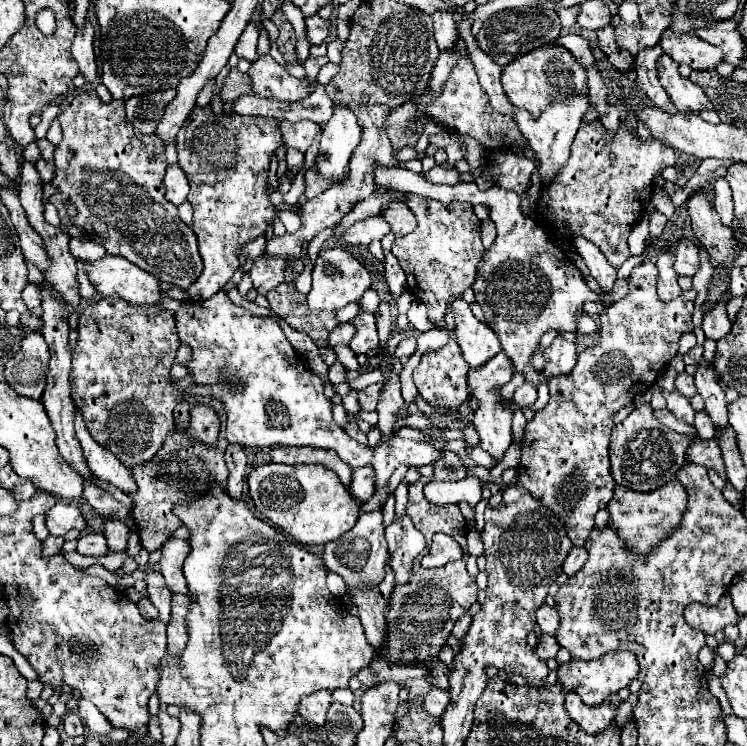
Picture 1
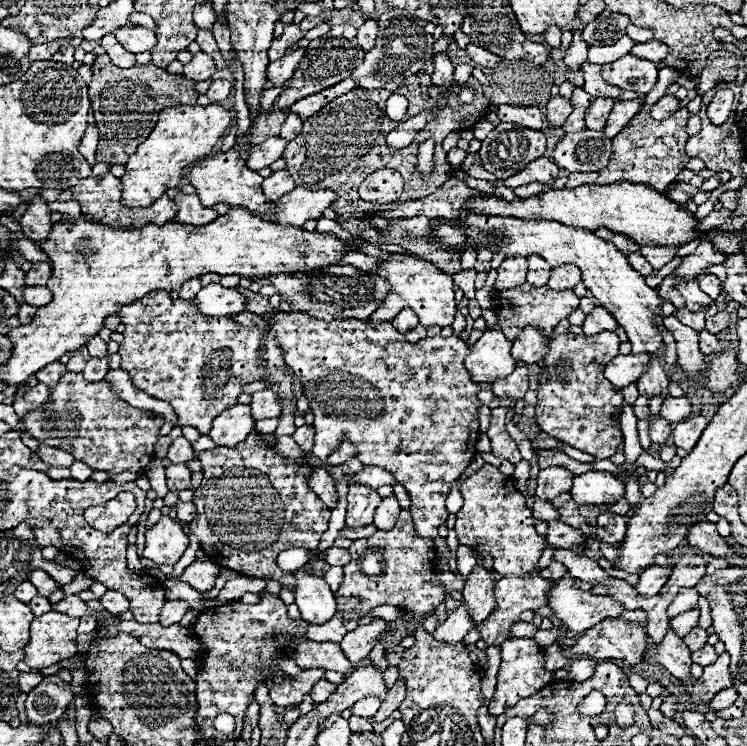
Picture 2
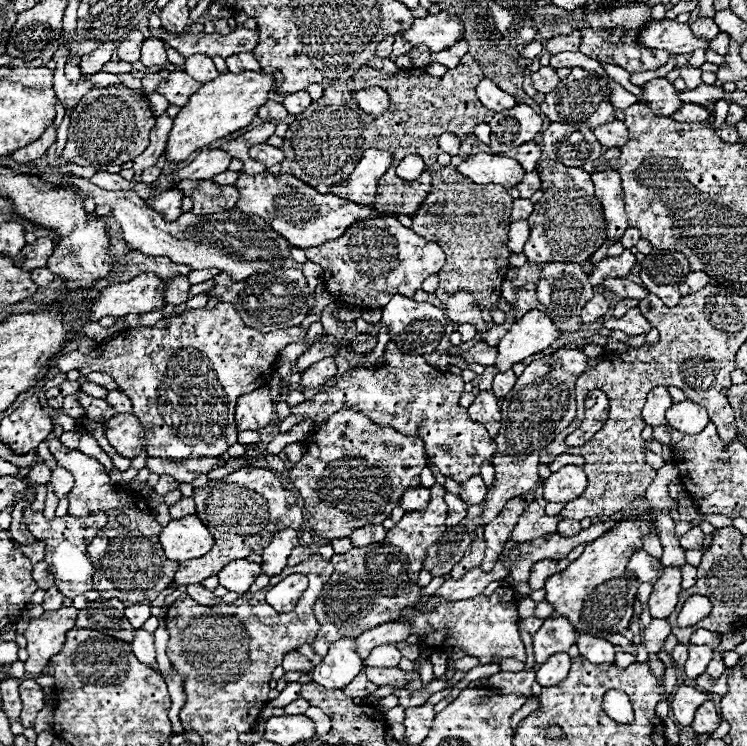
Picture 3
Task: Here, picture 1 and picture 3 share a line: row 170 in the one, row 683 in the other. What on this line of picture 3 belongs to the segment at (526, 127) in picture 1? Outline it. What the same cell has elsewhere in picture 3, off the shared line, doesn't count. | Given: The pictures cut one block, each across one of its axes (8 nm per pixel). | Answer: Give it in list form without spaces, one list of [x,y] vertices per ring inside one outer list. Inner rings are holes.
[[[566,652],[554,654],[536,670],[536,682],[542,686],[556,686],[568,676],[570,668],[570,656]]]

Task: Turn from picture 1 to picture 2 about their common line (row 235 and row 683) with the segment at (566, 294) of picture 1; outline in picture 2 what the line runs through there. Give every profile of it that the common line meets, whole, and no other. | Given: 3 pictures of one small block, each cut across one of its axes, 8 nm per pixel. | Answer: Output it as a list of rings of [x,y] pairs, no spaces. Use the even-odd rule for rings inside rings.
[[[510,638],[500,646],[500,668],[498,668],[498,684],[496,684],[496,692],[494,698],[490,700],[488,712],[492,716],[500,716],[504,714],[504,710],[512,708],[516,702],[520,702],[522,698],[528,698],[528,694],[534,694],[536,690],[540,690],[540,686],[546,686],[548,682],[552,682],[552,672],[542,668],[542,648],[532,640],[532,638]]]

